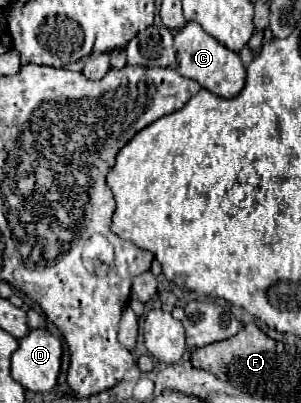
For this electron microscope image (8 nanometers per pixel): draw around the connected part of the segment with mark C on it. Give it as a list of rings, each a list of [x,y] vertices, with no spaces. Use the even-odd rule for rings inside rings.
[[[187,22],[177,34],[175,34],[175,70],[183,78],[191,78],[201,84],[201,88],[213,92],[221,98],[233,98],[237,96],[245,86],[245,68],[237,52],[227,50],[221,42],[211,38],[197,22]]]

